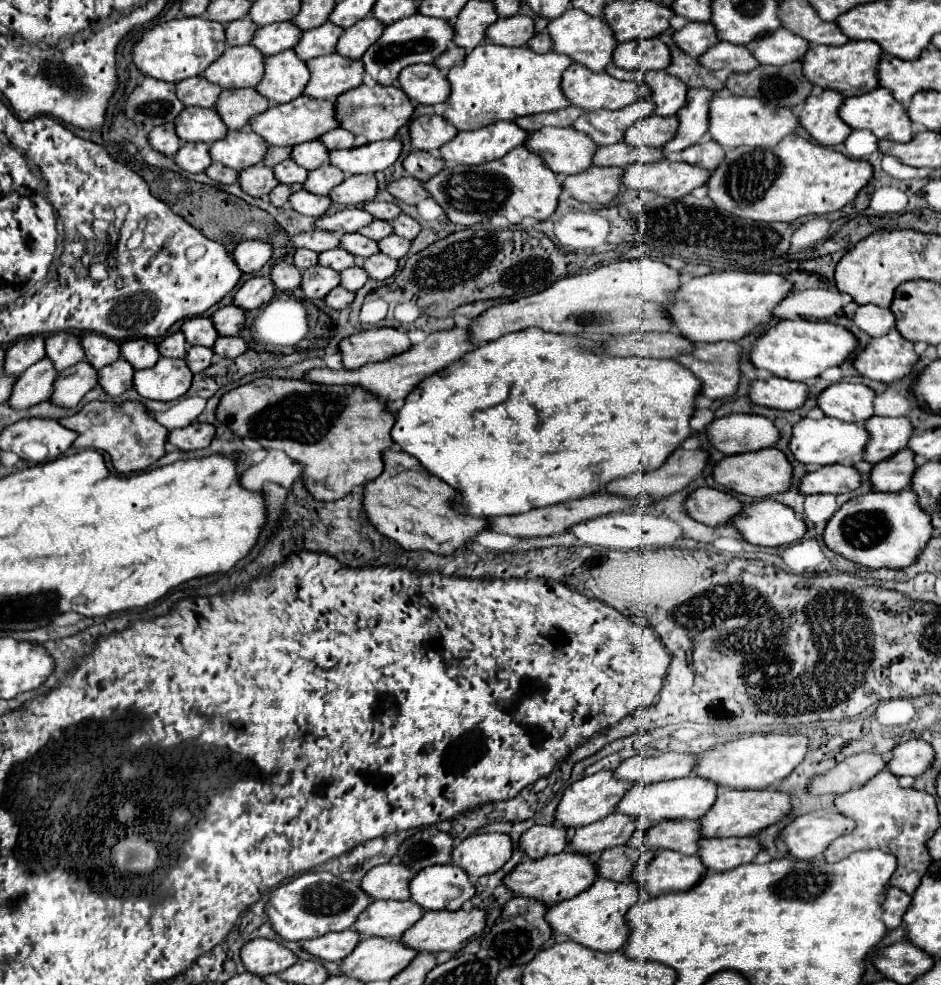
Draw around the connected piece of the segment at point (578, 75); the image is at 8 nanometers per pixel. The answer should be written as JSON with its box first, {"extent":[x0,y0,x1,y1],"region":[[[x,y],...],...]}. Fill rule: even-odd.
{"extent":[560,63,648,111],"region":[[[572,63],[564,73],[562,73],[562,83],[560,83],[562,93],[566,95],[566,99],[570,101],[572,107],[580,107],[584,111],[596,111],[596,109],[622,109],[626,105],[636,103],[638,99],[646,97],[648,91],[642,85],[636,85],[634,81],[618,81],[614,77],[610,77],[608,73],[588,73],[588,69],[584,69],[582,65]]]}

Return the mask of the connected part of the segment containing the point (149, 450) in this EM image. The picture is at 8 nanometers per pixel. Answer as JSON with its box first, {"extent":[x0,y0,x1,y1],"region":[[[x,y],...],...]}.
{"extent":[60,401,168,473],"region":[[[90,401],[78,413],[60,419],[60,425],[78,433],[78,439],[74,441],[76,449],[90,447],[96,451],[106,451],[120,473],[144,471],[166,453],[164,445],[168,439],[168,429],[162,427],[140,401]]]}

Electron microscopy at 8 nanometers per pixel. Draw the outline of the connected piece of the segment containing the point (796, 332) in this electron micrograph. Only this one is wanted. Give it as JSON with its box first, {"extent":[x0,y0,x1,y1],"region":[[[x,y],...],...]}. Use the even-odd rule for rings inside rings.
{"extent":[750,319,858,381],"region":[[[786,319],[766,329],[766,333],[756,339],[754,349],[750,353],[750,361],[758,369],[772,371],[776,377],[784,377],[790,381],[806,381],[818,377],[828,367],[842,365],[856,351],[856,345],[858,339],[846,327],[808,319]]]}

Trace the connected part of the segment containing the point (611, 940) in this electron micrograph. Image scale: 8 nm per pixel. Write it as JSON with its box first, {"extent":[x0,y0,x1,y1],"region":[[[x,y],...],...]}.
{"extent":[546,879,644,951],"region":[[[596,879],[590,889],[580,893],[578,897],[572,897],[568,901],[562,901],[560,905],[552,905],[552,909],[546,911],[546,921],[550,923],[552,931],[558,935],[566,935],[570,941],[580,943],[594,951],[618,951],[624,947],[630,927],[624,919],[628,909],[644,899],[644,893],[640,891],[634,881],[614,883]]]}

